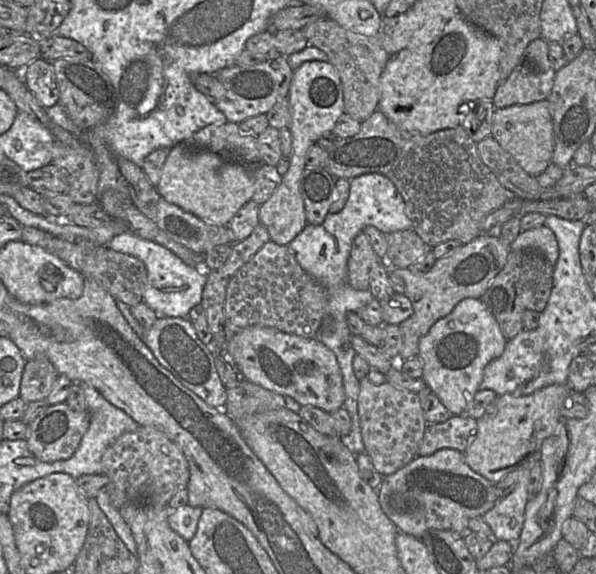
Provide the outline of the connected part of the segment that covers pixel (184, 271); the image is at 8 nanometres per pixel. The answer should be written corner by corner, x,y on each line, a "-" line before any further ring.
131,231
116,235
107,246
111,250
133,256
143,262
147,271
147,282
142,302
155,311
157,317
187,318
190,310
200,305
207,273
198,273
170,250

